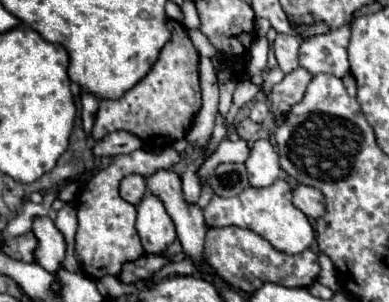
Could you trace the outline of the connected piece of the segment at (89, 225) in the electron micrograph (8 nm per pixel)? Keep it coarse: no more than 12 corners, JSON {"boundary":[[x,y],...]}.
{"boundary":[[180,152],[116,156],[78,200],[76,260],[118,276],[144,256],[136,208],[120,198],[128,174],[170,170]]}

